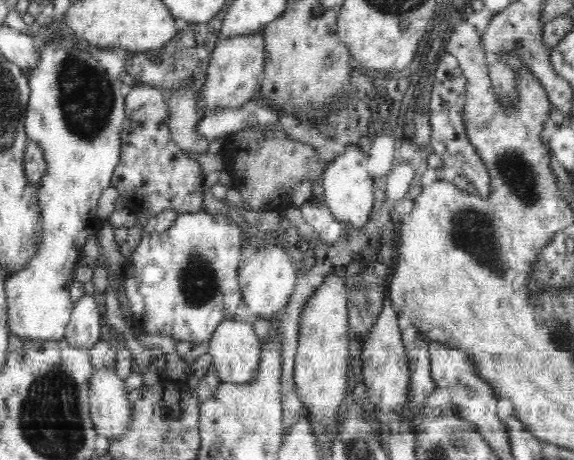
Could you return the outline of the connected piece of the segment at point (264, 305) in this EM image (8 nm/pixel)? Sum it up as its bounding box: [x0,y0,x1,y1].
[239,245,296,320]

